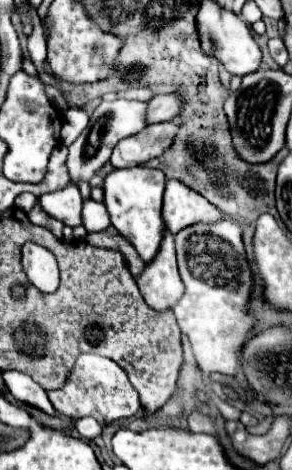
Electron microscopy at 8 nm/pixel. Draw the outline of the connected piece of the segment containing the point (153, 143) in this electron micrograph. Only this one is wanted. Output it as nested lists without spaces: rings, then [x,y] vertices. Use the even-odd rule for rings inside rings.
[[[167,121],[167,123],[155,123],[147,125],[139,135],[131,135],[119,145],[115,145],[111,155],[113,167],[135,167],[143,165],[149,159],[159,157],[163,151],[171,147],[179,131],[179,123]]]

